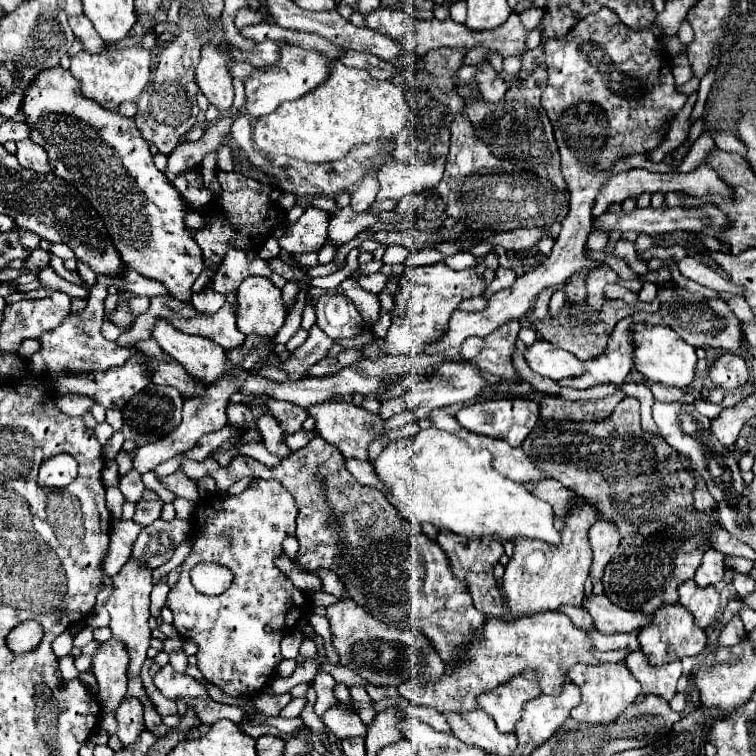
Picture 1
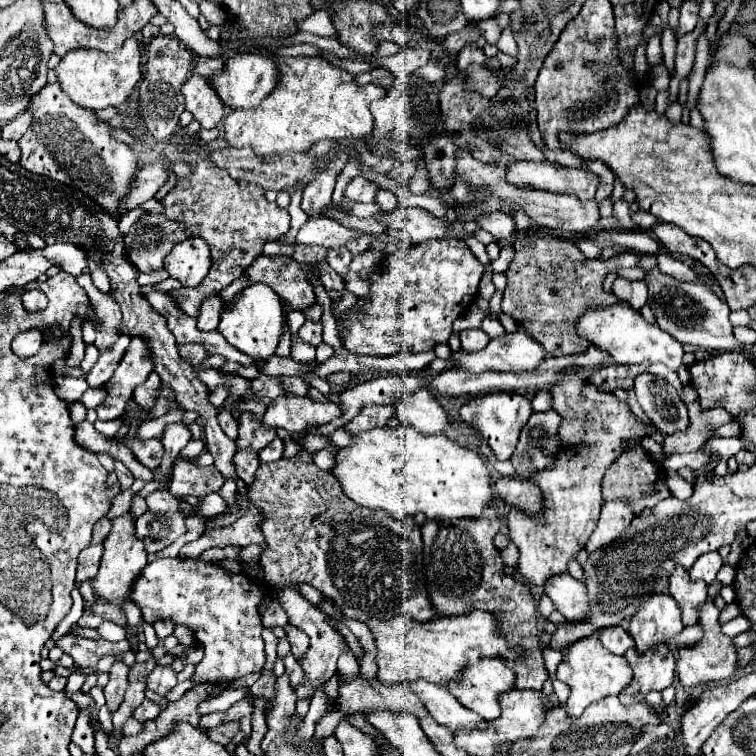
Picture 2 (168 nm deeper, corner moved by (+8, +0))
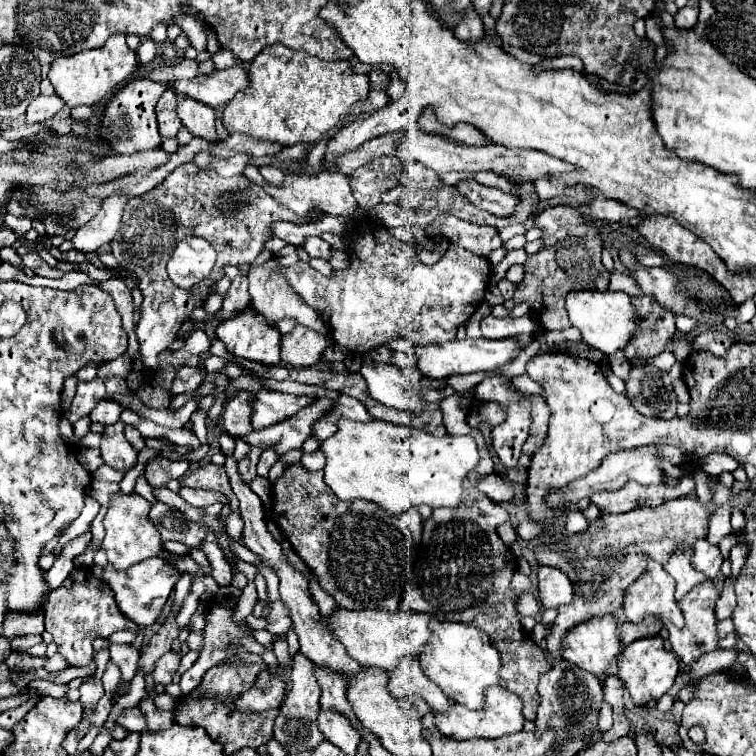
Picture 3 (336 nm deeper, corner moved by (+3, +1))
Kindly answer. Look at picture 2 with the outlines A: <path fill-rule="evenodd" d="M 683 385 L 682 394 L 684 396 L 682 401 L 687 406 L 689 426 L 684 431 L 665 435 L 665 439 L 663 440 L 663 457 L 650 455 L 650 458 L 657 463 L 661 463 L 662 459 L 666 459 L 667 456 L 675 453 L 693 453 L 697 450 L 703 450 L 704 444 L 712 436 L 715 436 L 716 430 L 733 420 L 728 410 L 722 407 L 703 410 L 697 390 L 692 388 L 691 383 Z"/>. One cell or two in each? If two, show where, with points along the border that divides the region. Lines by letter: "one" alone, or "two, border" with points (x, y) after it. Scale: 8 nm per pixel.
A: one

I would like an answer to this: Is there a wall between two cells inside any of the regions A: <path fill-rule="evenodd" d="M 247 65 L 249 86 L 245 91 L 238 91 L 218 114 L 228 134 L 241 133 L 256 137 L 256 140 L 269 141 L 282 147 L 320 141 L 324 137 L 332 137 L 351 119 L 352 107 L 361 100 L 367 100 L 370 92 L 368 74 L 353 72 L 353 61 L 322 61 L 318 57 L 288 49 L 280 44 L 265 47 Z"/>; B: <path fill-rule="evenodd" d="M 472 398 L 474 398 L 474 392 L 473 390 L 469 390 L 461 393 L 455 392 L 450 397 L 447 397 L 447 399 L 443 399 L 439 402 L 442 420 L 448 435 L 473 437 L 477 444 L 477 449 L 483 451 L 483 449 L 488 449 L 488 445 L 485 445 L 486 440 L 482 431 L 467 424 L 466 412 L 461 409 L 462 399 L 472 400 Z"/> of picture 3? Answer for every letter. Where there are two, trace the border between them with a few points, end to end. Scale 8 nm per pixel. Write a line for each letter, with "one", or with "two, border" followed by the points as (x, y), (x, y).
A: one
B: one

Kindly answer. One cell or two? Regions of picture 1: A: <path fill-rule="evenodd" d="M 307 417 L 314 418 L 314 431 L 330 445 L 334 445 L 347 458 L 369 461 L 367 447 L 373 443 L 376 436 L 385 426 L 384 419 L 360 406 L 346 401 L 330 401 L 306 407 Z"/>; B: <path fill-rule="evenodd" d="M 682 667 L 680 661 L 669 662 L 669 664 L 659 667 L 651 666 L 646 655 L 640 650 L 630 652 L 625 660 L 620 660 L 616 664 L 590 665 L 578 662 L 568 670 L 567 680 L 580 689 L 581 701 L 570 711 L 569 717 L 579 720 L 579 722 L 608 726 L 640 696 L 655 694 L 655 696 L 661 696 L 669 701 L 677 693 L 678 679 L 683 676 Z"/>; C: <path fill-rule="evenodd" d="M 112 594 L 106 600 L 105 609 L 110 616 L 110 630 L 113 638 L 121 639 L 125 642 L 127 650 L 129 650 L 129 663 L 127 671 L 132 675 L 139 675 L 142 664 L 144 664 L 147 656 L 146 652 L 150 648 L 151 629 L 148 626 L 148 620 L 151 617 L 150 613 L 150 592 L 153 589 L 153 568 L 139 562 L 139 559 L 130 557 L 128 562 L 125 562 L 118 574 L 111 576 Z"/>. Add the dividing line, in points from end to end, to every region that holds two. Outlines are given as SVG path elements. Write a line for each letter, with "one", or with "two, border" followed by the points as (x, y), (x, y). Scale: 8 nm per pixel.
A: one
B: two, border (625, 660), (625, 666), (640, 685), (641, 695)
C: one

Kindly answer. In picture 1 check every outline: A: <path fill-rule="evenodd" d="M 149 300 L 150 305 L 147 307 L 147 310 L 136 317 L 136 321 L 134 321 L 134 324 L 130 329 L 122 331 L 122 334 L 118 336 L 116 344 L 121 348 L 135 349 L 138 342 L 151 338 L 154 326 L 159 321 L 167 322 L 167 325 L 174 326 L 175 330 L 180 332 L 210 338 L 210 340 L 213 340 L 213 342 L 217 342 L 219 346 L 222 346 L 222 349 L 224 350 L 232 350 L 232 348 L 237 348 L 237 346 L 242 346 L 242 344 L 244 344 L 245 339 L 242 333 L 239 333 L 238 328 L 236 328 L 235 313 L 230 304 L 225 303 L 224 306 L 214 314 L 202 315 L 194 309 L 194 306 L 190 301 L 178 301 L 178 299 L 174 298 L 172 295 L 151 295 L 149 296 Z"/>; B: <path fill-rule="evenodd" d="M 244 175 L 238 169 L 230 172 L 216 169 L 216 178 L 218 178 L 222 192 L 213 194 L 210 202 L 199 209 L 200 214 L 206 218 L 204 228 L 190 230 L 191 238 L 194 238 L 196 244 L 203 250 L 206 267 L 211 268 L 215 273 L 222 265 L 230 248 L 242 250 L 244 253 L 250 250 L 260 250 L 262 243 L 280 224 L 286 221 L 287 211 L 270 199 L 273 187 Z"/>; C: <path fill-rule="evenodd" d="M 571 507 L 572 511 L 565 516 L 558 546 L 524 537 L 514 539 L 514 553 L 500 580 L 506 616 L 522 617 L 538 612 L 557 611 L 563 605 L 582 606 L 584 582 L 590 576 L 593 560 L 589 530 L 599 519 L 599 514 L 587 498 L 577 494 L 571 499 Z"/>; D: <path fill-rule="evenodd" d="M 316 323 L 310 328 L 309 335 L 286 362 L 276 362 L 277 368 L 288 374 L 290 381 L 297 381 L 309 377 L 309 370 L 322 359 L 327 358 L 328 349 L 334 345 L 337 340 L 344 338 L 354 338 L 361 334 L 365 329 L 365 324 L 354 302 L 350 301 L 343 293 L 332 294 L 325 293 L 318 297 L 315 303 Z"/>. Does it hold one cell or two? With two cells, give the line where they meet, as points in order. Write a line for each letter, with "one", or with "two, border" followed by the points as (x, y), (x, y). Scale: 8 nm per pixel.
A: one
B: one
C: one
D: two, border (315, 324), (327, 337), (330, 337), (335, 342)

